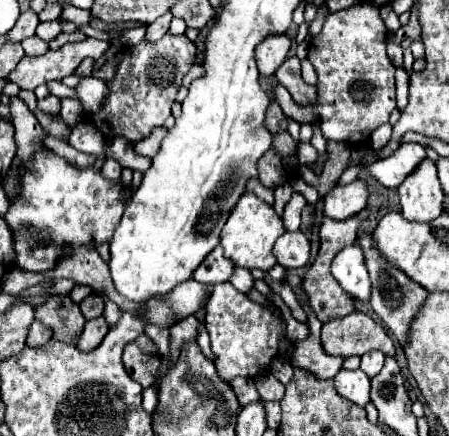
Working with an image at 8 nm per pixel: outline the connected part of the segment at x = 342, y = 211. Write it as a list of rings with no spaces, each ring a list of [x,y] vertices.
[[[353,181],[343,187],[333,187],[323,197],[325,217],[343,221],[357,215],[367,205],[367,185],[363,181]]]

